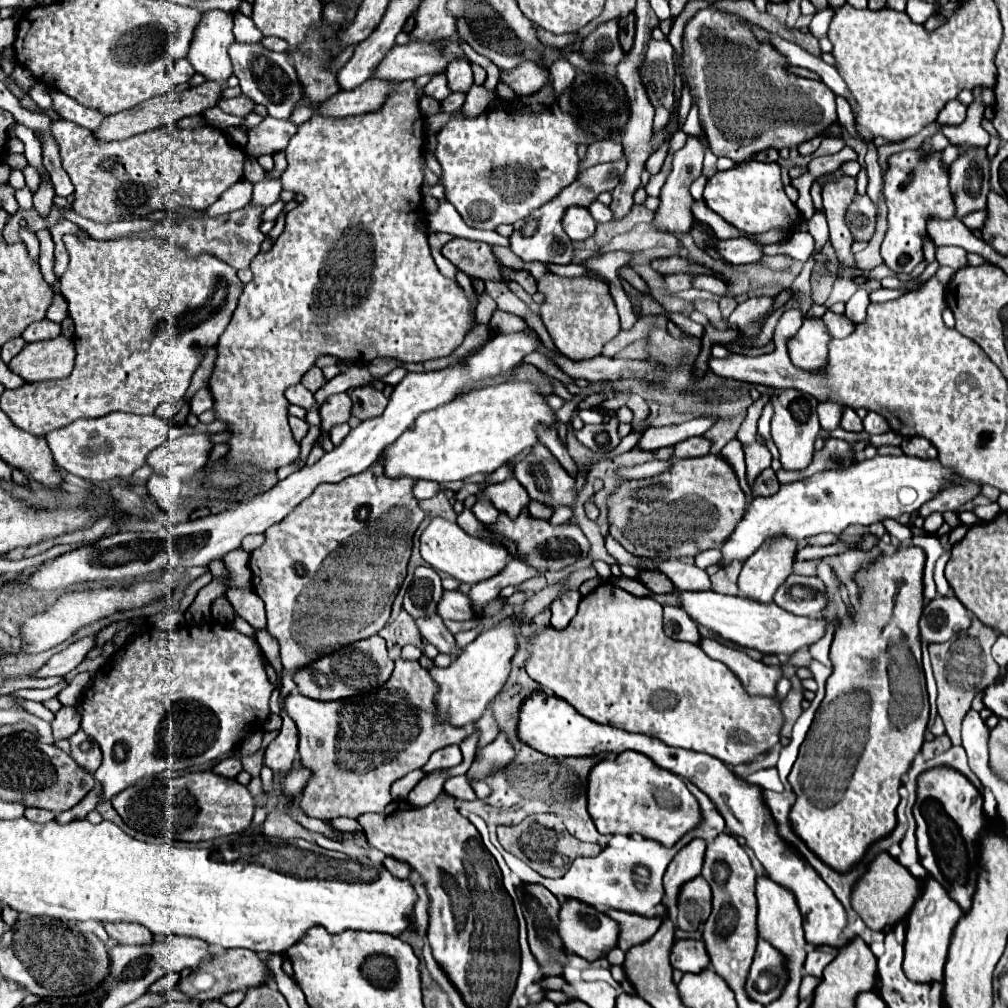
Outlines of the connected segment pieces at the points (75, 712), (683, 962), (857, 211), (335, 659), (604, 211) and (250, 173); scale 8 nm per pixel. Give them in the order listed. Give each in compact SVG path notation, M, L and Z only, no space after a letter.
M76 703L72 707L62 707L56 713L56 719L52 721L52 731L54 737L70 737L80 729L80 721L82 721L82 705Z
M676 939L670 951L670 961L674 969L680 969L684 973L696 973L708 965L708 955L702 941Z
M856 195L846 211L846 223L854 241L870 241L876 227L876 207L868 195Z
M374 635L370 639L362 639L346 647L340 647L334 653L308 663L306 667L292 671L292 679L302 695L318 701L334 701L334 699L362 695L366 691L374 691L382 687L382 683L390 679L392 669L394 669L394 661L388 657L386 641L380 635Z
M594 201L594 203L590 203L588 211L590 211L590 215L594 217L594 221L596 221L596 223L606 223L606 221L610 221L610 219L612 219L612 213L610 213L610 209L608 209L606 205L602 205L600 201Z
M246 159L246 175L244 175L250 183L256 181L264 181L266 179L266 171L256 163L256 159Z

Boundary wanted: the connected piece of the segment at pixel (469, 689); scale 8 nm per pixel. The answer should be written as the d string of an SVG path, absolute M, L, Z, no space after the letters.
M500 623L498 627L480 633L464 651L444 669L430 669L430 677L438 685L434 695L436 719L452 727L466 727L476 723L486 711L488 703L498 695L510 673L510 659L516 653L516 627Z

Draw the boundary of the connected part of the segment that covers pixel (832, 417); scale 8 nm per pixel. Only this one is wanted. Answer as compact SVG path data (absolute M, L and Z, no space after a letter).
M828 400L819 403L828 404L822 409L822 411L818 411L818 417L820 417L820 425L822 425L822 429L828 429L828 431L836 429L838 423L840 423L840 417L842 417L842 405L838 405L838 403Z

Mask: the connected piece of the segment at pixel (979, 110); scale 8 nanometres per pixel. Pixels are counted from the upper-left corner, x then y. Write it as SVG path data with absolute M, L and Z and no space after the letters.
M974 87L972 95L974 101L968 105L968 115L964 119L964 125L944 125L942 133L950 139L950 143L954 145L962 145L962 151L970 149L970 147L986 147L990 141L988 131L982 129L980 119L984 117L984 103L982 103L982 91L984 87Z

